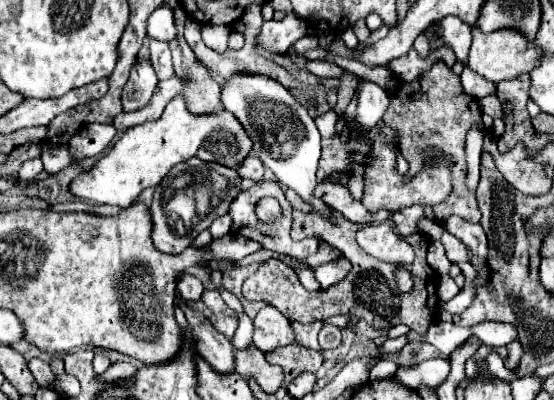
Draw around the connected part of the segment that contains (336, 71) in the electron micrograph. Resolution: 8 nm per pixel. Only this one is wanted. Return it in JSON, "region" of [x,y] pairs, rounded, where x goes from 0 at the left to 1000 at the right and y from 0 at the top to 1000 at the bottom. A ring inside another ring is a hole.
{"region":[[[570,150],[570,155],[552,155],[552,175],[563,180],[567,190],[592,190],[592,195],[614,195],[617,185],[625,185],[617,170],[610,170],[606,160],[596,160],[596,155],[581,155],[581,150]]]}

